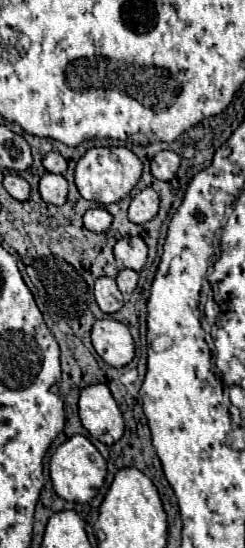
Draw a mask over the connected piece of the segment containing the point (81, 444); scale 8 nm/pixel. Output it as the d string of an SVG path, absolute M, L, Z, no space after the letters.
M72 435L54 451L54 455L50 459L50 477L52 477L56 495L60 495L66 501L88 503L104 483L106 461L84 435Z

